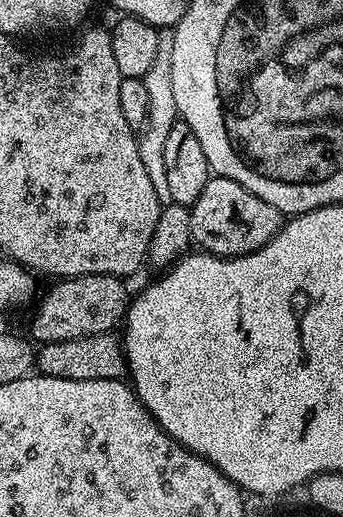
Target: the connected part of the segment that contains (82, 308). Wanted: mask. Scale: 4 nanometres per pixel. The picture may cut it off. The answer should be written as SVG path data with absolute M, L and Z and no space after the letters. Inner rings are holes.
M81 274L78 278L59 281L42 298L34 319L30 322L29 337L35 343L59 342L61 338L83 338L104 334L123 321L128 309L126 286L117 274Z

